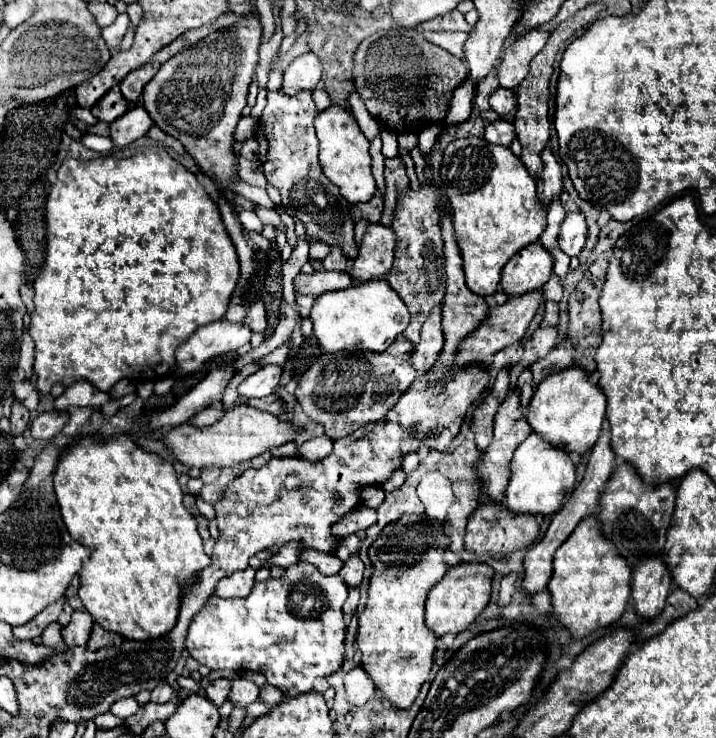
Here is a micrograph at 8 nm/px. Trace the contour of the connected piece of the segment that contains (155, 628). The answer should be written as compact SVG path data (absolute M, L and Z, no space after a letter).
M119 435L119 437L109 437L109 439L99 439L99 437L85 437L81 441L79 447L73 447L69 449L67 453L63 453L59 457L59 463L57 463L57 469L55 469L55 475L53 475L53 481L55 481L55 493L57 493L57 501L59 501L59 507L61 507L61 515L63 515L63 521L67 525L67 531L69 535L83 543L85 547L91 549L91 557L89 561L83 563L81 571L79 571L79 577L81 577L81 587L79 587L79 597L83 601L83 607L91 613L93 621L99 623L103 629L107 631L113 631L113 633L119 633L123 635L125 639L135 639L135 641L149 641L149 639L155 639L155 637L161 637L165 633L169 633L175 623L177 623L177 617L179 617L179 607L181 607L181 593L183 593L183 587L189 585L189 583L195 583L195 577L211 565L211 557L205 555L203 551L203 541L197 533L197 521L195 517L183 507L183 493L181 493L181 487L177 483L177 471L173 469L171 463L163 461L159 455L155 453L147 453L143 449L139 449L133 441L133 437L129 435Z

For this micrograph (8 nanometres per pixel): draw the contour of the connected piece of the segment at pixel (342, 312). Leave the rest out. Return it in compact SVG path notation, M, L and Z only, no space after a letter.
M371 279L367 283L357 283L343 291L323 293L315 299L311 309L313 333L325 351L339 349L387 349L399 333L409 325L409 311L395 289L385 279Z

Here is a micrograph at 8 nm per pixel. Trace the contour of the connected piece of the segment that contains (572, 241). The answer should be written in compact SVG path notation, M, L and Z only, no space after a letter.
M567 213L563 223L561 223L561 231L559 231L559 245L561 249L569 255L575 257L581 253L583 245L585 245L585 215L583 213Z

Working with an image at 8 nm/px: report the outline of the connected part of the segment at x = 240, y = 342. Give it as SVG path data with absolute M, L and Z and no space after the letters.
M227 319L213 321L211 325L199 327L183 345L177 347L175 357L181 371L197 371L205 361L237 351L251 339L251 329L243 323L231 323Z

